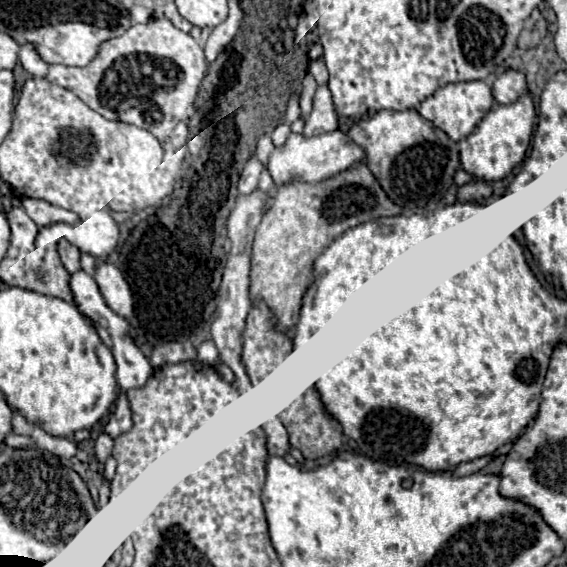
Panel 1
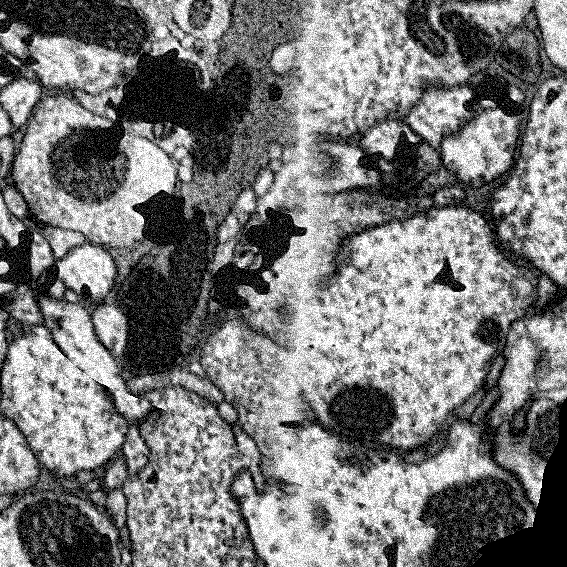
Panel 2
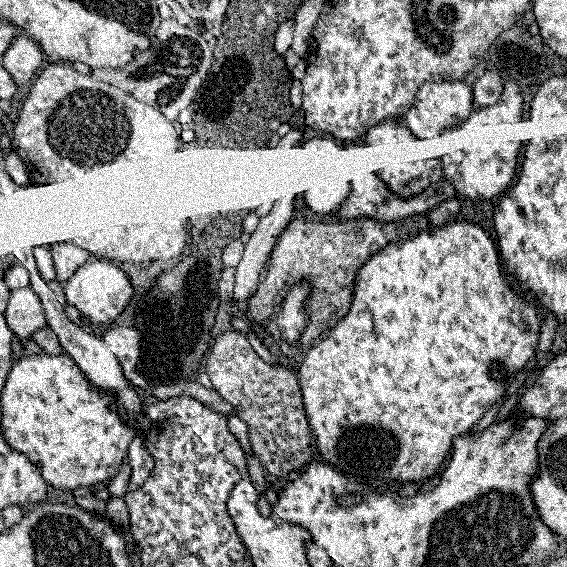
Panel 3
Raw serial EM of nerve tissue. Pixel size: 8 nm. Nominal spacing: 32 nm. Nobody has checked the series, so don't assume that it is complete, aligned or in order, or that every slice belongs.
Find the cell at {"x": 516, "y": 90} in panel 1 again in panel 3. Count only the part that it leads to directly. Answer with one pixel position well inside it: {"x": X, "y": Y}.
{"x": 487, "y": 91}

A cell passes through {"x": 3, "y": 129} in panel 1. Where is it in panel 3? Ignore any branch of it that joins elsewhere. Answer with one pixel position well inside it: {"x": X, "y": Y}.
{"x": 24, "y": 58}

